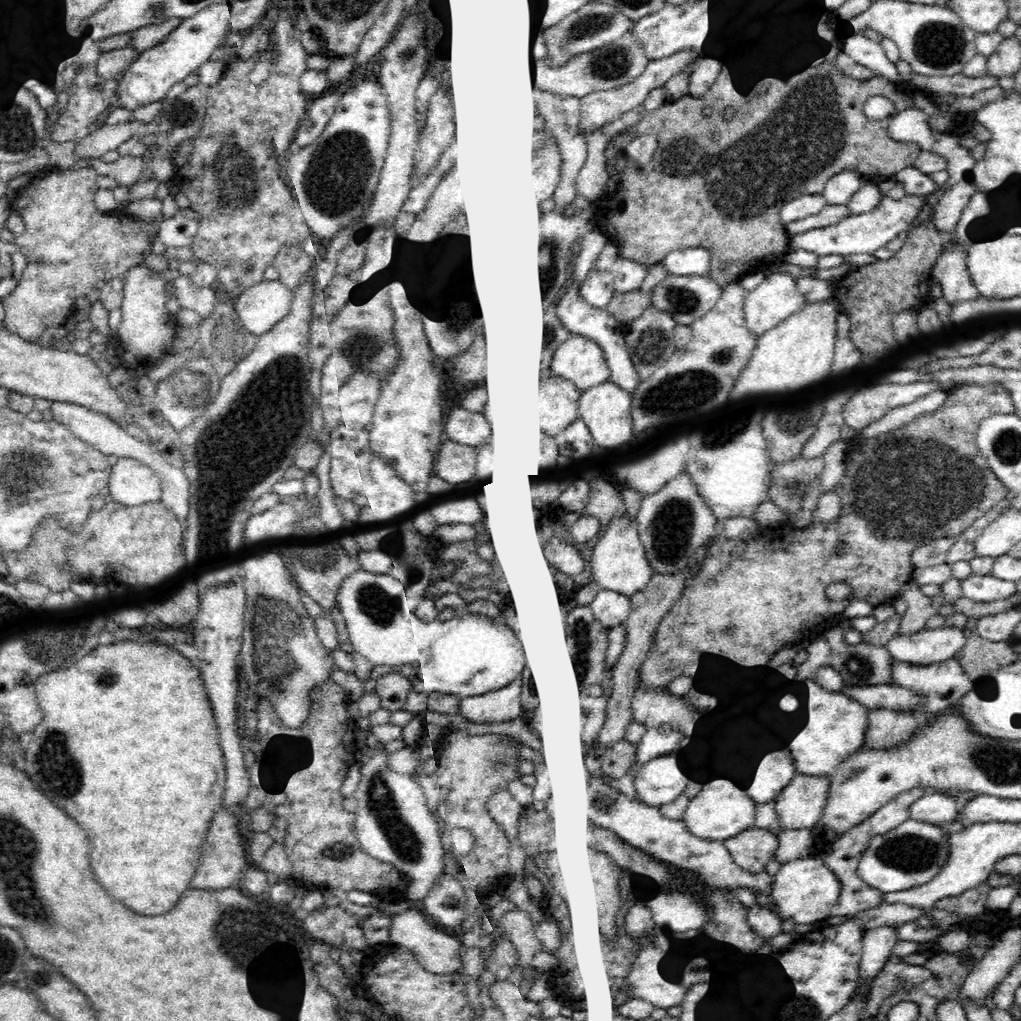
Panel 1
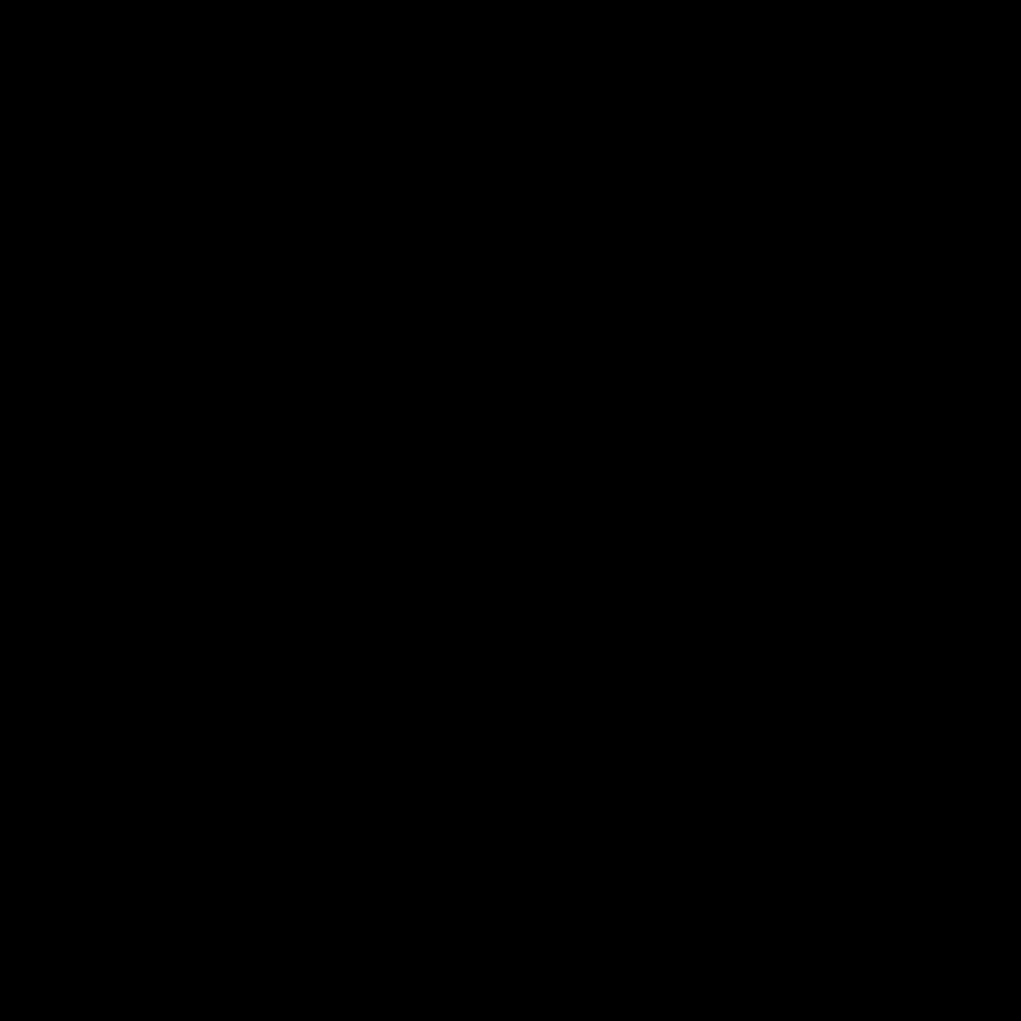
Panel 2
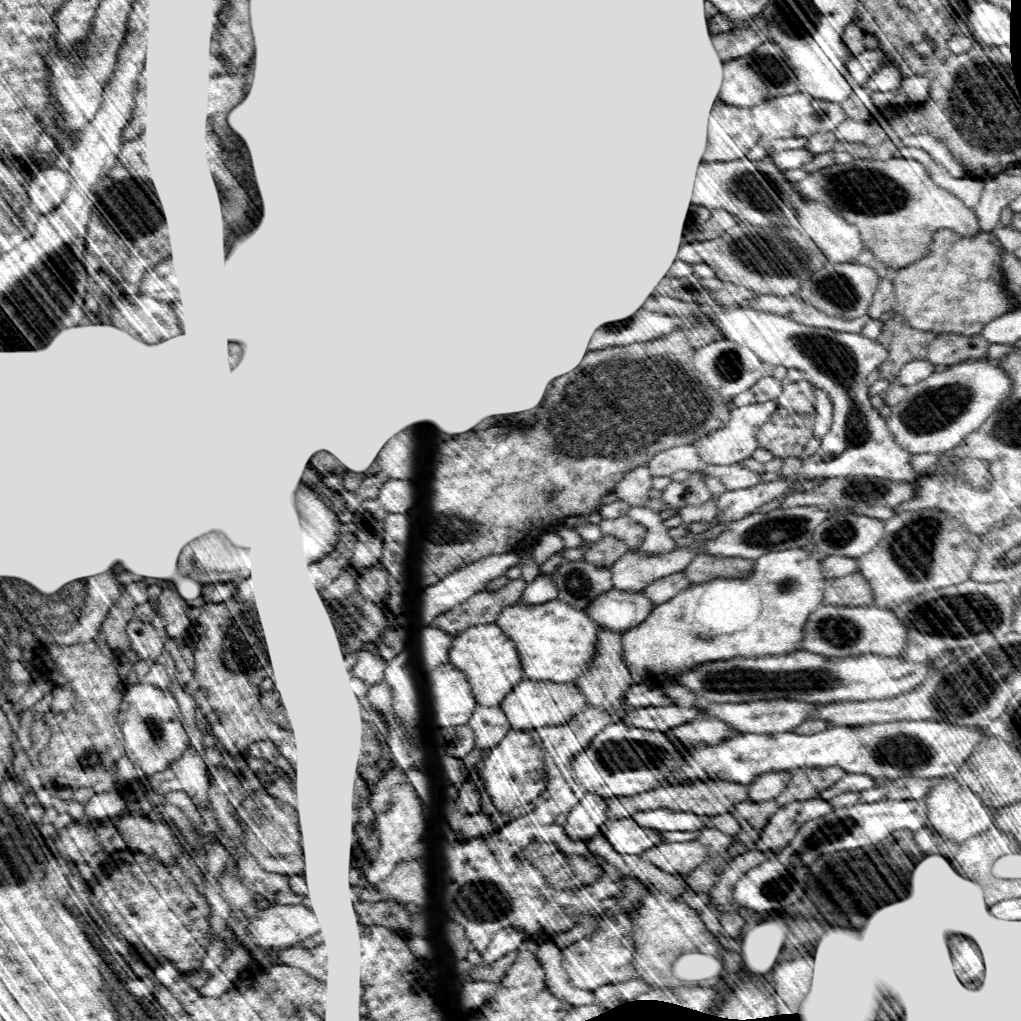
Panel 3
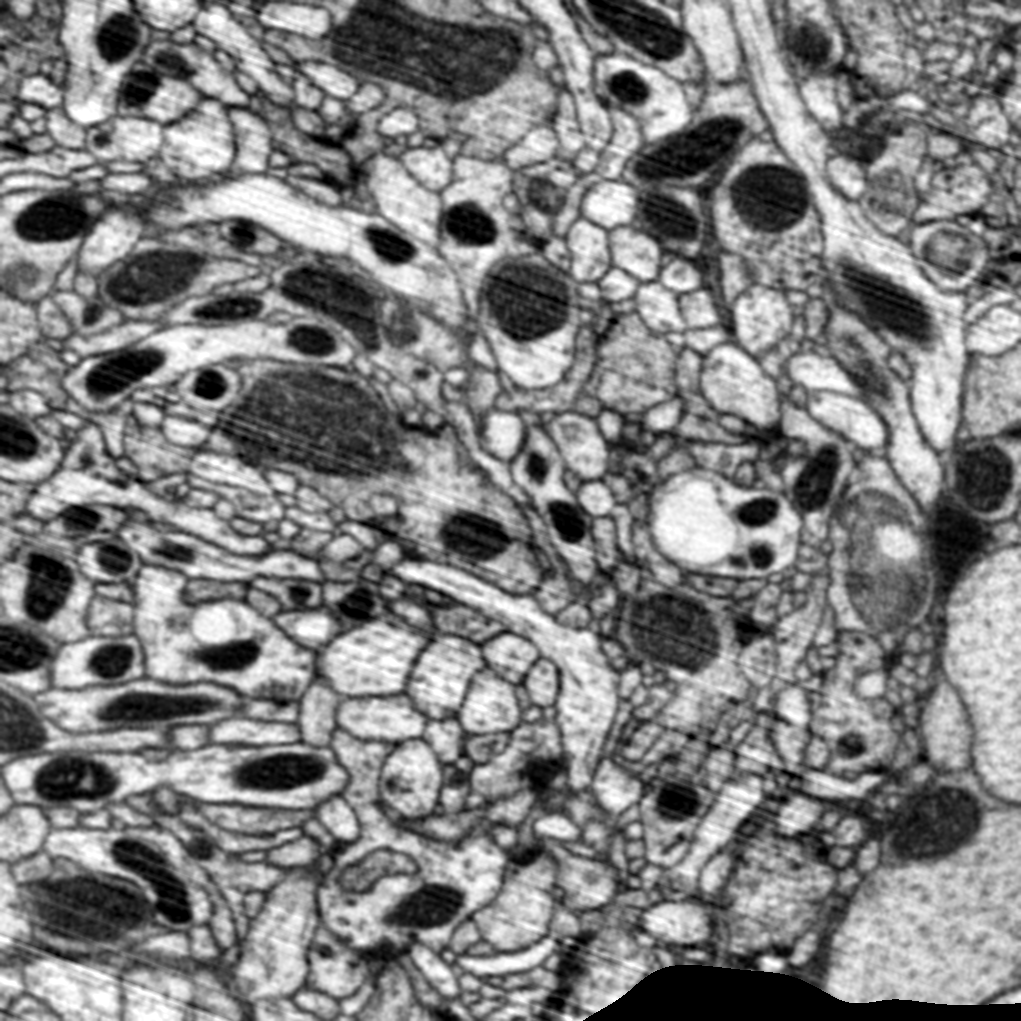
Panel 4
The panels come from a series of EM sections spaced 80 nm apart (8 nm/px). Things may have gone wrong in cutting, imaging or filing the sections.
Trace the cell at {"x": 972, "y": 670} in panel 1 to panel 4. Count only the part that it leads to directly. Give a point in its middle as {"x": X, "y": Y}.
{"x": 198, "y": 590}

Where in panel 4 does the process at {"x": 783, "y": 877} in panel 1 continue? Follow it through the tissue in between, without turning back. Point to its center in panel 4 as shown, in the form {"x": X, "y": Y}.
{"x": 411, "y": 781}

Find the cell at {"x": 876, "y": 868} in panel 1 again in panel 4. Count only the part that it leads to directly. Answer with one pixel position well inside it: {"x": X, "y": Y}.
{"x": 291, "y": 776}

